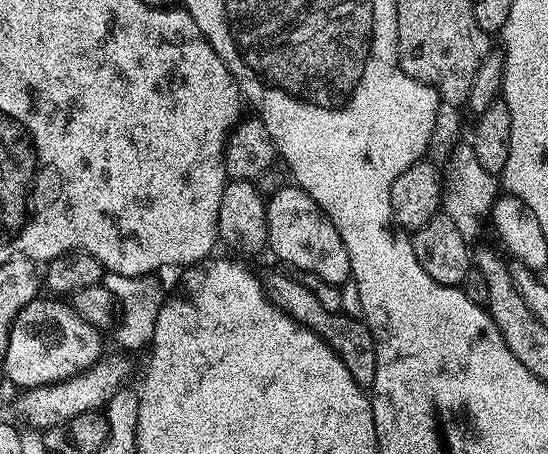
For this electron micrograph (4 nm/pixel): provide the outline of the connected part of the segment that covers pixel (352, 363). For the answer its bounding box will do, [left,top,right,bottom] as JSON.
[260,272,376,389]

